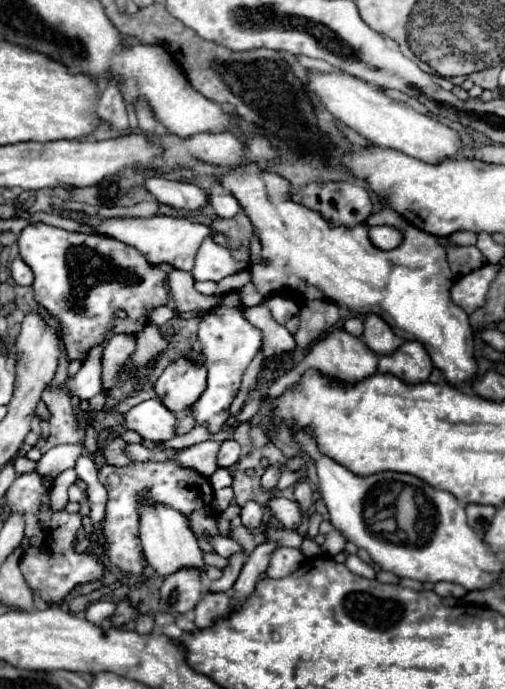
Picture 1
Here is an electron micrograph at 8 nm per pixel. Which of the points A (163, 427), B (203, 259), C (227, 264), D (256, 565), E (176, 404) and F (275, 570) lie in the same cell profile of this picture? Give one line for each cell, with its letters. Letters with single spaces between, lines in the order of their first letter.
A
B C
D
E
F

